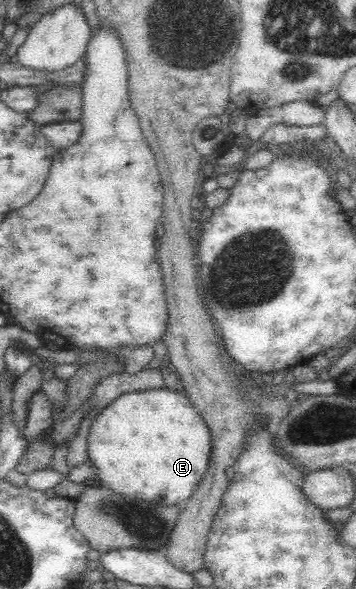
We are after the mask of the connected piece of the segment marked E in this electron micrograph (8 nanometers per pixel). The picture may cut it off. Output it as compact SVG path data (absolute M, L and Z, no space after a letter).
M148 389L148 391L122 393L122 395L120 395L120 397L116 397L110 405L102 408L99 414L100 415L96 417L96 421L93 421L91 424L89 430L89 435L87 437L87 454L91 464L98 469L96 477L99 478L103 487L106 487L119 495L143 501L150 501L151 503L162 505L163 507L172 507L172 505L176 506L183 504L184 501L192 497L192 493L198 489L197 485L199 484L199 481L207 472L212 438L210 438L210 430L208 430L208 426L206 426L206 423L204 423L204 420L202 420L202 417L200 417L199 413L196 411L196 408L192 406L189 398L181 389Z

